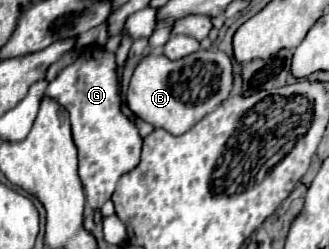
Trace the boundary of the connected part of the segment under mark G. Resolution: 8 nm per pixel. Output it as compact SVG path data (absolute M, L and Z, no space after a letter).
M88 48L80 58L66 66L46 88L46 94L58 100L68 112L72 122L72 138L78 148L80 180L86 190L86 204L98 210L116 190L118 178L140 162L142 138L136 124L120 112L120 94L114 54L104 48Z

